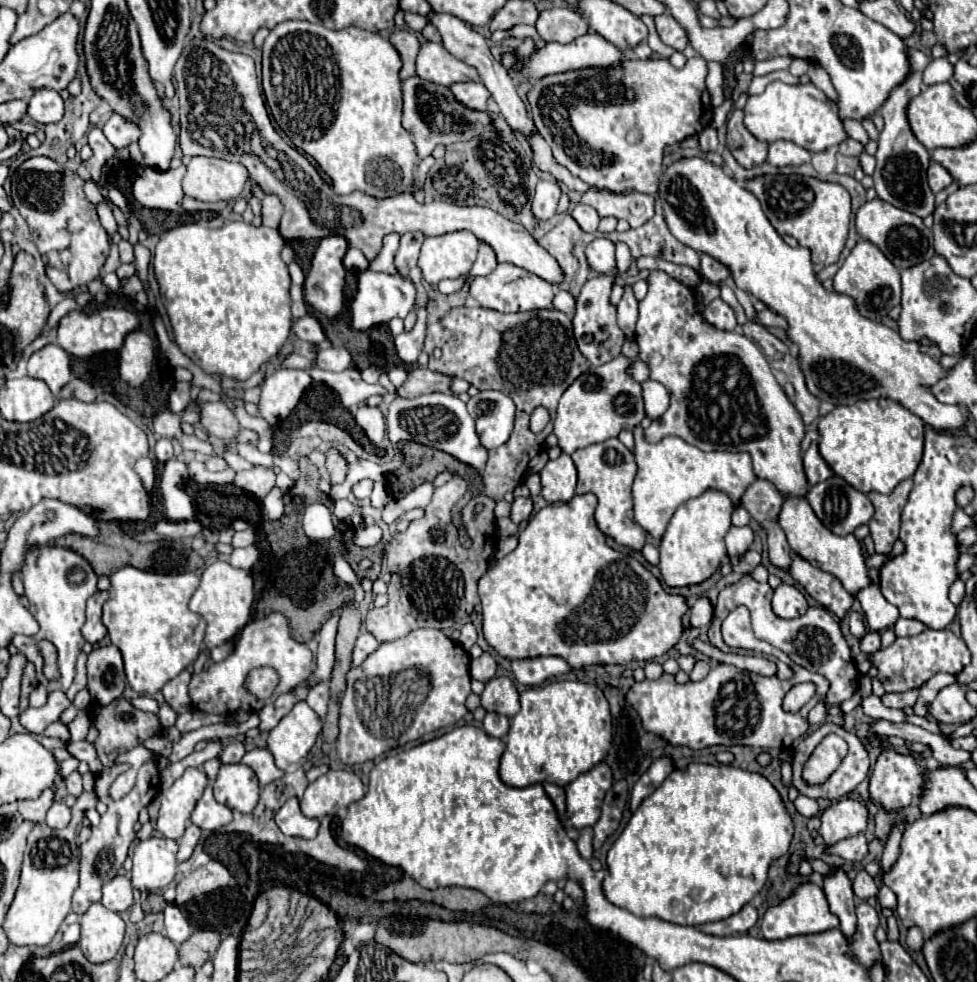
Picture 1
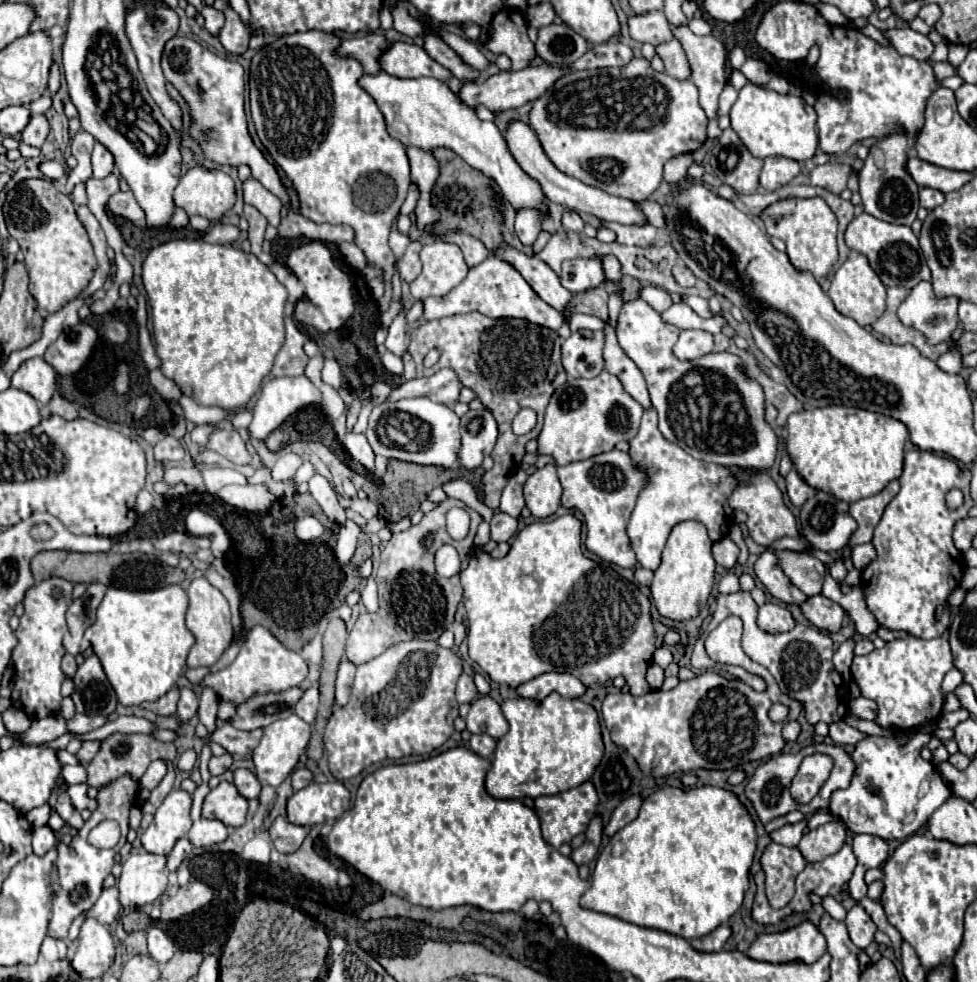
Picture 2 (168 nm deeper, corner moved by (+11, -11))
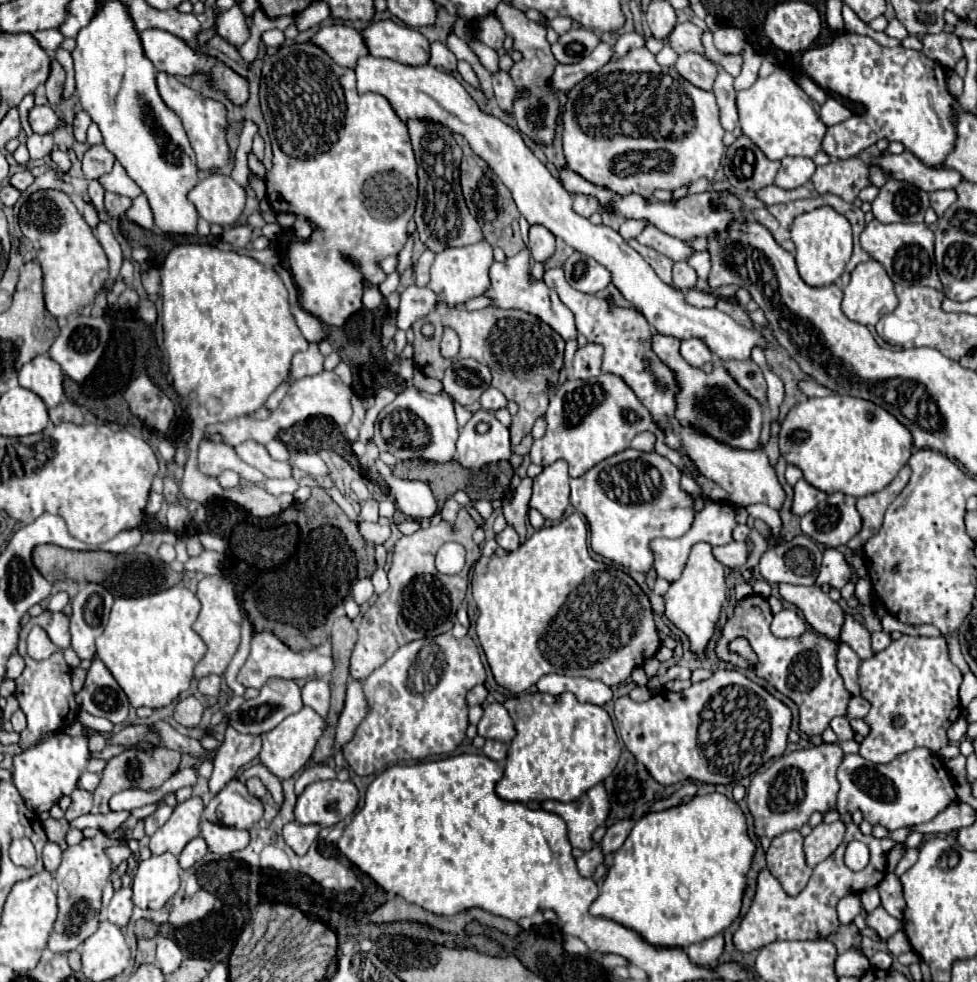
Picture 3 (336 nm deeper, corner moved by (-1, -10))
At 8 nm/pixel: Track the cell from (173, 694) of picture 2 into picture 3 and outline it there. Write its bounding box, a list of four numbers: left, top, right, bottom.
[175,697,203,727]

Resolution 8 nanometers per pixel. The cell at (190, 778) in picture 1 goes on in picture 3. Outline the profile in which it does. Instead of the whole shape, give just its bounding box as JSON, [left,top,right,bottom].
[149,797,203,855]

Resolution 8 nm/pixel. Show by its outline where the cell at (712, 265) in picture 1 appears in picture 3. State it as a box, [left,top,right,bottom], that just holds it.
[673,261,697,291]

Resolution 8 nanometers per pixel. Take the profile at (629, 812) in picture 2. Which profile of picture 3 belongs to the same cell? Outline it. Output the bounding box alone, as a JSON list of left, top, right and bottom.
[601,817,635,853]

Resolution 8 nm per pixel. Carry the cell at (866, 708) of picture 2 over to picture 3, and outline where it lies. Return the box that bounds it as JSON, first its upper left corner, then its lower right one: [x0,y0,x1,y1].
[847,697,871,719]

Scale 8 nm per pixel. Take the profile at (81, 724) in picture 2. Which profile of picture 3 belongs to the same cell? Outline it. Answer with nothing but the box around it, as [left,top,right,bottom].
[13,733,89,813]

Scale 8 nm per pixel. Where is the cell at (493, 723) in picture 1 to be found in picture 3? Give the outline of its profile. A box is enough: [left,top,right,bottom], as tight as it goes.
[483,739,507,763]

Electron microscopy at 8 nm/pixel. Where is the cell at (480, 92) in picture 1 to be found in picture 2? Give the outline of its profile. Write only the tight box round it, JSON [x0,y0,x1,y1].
[459,64,571,112]

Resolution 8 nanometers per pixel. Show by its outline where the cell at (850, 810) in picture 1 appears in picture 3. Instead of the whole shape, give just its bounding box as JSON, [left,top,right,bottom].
[805,821,845,867]

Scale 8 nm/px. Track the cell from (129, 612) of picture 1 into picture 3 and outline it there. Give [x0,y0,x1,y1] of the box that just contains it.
[97,585,207,709]

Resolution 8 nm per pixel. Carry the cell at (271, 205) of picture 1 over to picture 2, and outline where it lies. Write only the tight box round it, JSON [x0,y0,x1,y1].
[243,178,283,226]

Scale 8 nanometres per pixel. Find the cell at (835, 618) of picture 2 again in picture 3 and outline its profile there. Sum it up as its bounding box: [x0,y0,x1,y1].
[841,613,873,659]

